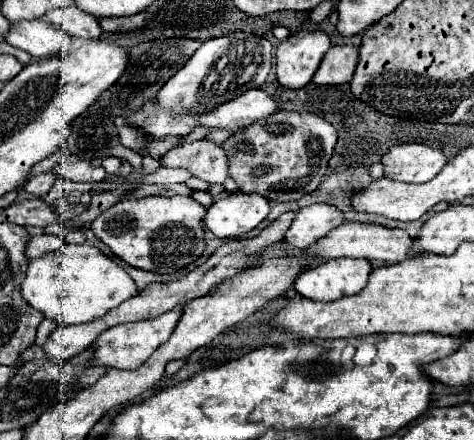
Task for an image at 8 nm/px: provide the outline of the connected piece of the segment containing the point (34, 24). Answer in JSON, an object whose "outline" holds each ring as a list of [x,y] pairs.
{"outline":[[[34,19],[34,21],[14,21],[6,33],[6,43],[28,51],[34,57],[50,57],[50,55],[66,55],[70,51],[72,39],[58,31],[50,21]]]}

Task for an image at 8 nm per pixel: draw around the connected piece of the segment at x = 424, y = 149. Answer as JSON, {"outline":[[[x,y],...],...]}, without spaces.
{"outline":[[[406,143],[392,147],[384,157],[384,175],[402,183],[426,183],[434,179],[448,157],[440,149],[420,143]]]}

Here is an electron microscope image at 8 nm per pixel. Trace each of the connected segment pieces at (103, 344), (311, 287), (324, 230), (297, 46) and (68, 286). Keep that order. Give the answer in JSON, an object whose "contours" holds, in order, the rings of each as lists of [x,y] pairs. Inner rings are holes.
{"contours":[[[[184,303],[174,307],[172,311],[154,317],[154,319],[144,319],[144,321],[136,321],[136,323],[124,323],[124,325],[114,325],[110,329],[106,329],[94,343],[92,347],[96,349],[96,363],[106,365],[106,367],[116,367],[116,369],[130,369],[130,367],[138,367],[138,363],[142,363],[142,359],[146,359],[148,355],[154,353],[154,347],[162,345],[170,333],[174,331],[176,323],[180,321],[184,311]]],[[[342,257],[302,271],[294,281],[294,289],[314,301],[336,301],[346,295],[358,295],[366,287],[370,271],[368,259]]],[[[316,203],[300,209],[300,215],[296,215],[284,239],[294,243],[294,247],[310,247],[310,243],[316,243],[342,223],[344,213],[336,205]]],[[[320,29],[292,33],[276,49],[278,83],[296,89],[310,83],[330,47],[330,37]]],[[[86,243],[64,245],[54,253],[30,259],[26,279],[22,281],[22,297],[26,303],[60,325],[94,321],[106,311],[118,307],[122,301],[130,299],[134,293],[138,293],[138,287],[128,273],[98,247]]]]}

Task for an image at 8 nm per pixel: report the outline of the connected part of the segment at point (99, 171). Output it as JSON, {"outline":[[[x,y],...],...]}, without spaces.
{"outline":[[[82,159],[76,161],[74,165],[58,163],[54,171],[58,171],[62,177],[68,177],[70,181],[76,181],[76,183],[90,183],[90,181],[100,181],[106,177],[104,167],[96,167],[90,161],[82,161]]]}

